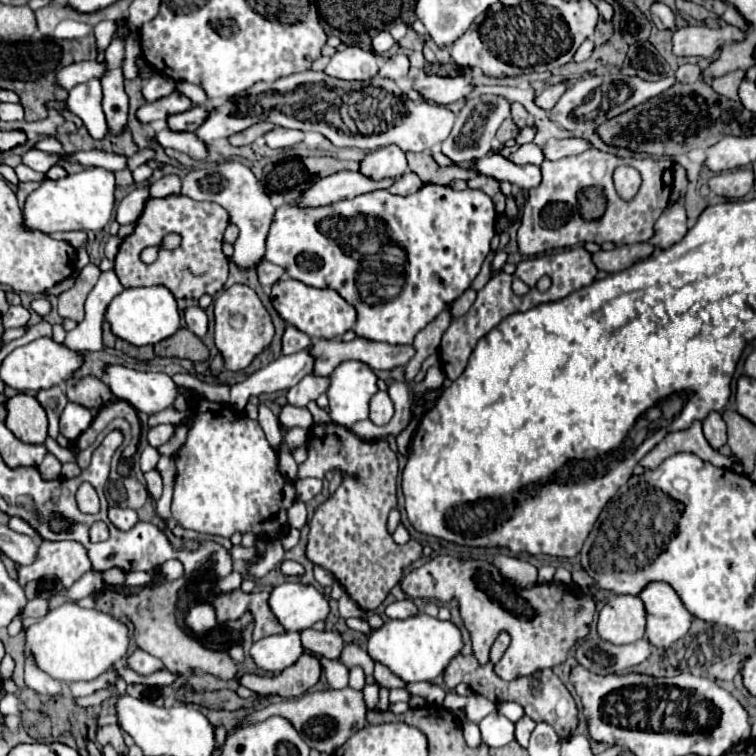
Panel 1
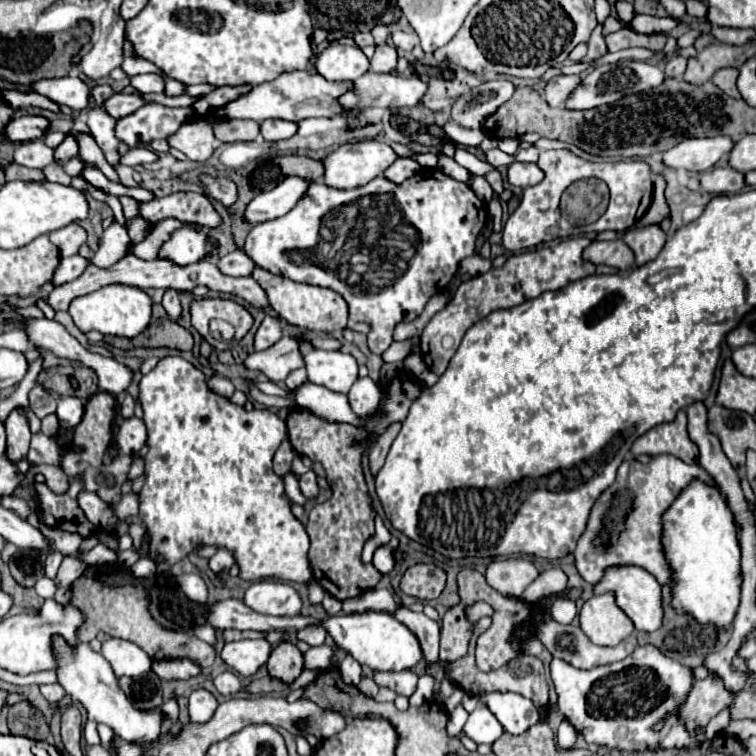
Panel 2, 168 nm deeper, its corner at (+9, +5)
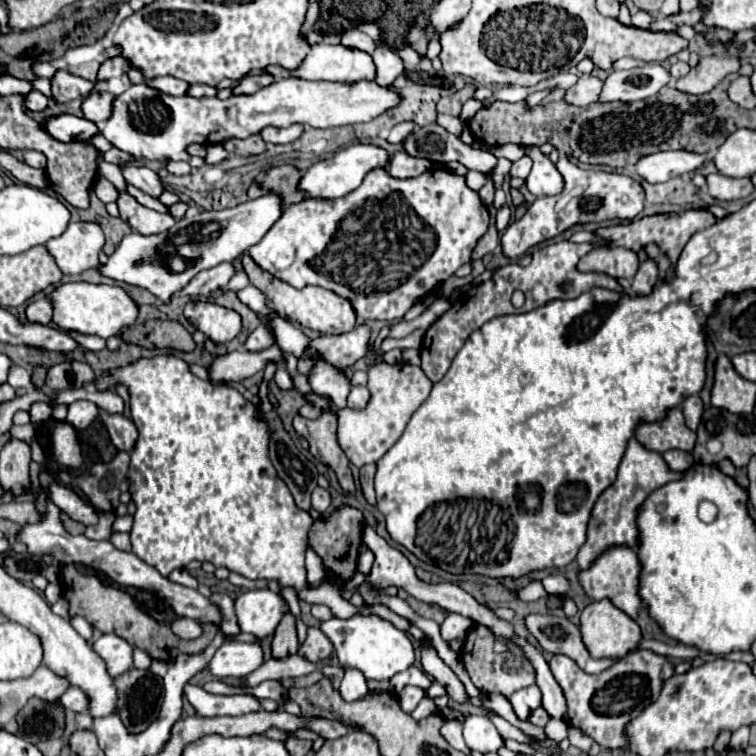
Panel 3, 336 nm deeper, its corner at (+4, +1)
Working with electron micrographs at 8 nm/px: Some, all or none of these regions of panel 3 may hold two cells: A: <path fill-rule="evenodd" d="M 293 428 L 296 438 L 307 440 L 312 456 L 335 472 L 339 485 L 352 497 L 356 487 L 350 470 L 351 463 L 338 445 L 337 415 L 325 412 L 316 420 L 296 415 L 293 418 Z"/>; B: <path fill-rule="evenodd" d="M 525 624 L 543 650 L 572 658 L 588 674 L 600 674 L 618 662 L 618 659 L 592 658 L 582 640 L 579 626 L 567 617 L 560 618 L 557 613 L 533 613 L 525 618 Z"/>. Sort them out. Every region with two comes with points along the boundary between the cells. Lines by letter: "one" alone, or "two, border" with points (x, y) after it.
A: one
B: one

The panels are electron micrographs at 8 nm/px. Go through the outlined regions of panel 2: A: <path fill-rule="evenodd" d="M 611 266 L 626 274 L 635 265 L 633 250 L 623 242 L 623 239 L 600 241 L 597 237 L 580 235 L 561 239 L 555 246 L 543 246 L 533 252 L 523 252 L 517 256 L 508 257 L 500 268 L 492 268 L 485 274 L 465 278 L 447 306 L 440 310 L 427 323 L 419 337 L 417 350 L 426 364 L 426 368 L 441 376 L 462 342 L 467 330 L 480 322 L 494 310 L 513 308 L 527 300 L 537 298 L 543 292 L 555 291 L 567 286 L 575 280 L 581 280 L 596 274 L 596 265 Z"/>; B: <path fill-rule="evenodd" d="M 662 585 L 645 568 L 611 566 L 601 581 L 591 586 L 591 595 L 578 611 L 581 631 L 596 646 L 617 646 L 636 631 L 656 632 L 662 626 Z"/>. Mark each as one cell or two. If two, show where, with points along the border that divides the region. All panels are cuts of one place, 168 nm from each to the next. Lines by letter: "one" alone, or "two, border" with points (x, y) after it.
A: two, border (592, 238), (582, 250), (581, 256), (595, 265)
B: two, border (591, 594), (610, 592), (614, 597), (614, 602), (632, 622), (636, 630)

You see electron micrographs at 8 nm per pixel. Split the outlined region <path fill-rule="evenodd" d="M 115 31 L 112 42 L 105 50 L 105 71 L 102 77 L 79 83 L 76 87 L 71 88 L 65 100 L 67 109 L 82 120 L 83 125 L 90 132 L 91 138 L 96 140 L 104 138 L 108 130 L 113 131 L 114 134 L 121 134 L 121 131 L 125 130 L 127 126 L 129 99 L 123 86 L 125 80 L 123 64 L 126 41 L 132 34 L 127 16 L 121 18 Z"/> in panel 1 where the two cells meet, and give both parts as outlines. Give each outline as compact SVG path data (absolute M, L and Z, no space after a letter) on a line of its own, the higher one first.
M127 16L121 18L115 31L112 42L105 50L105 71L100 81L103 90L102 108L107 126L114 134L121 134L127 126L129 112L129 99L123 86L125 46L128 36L132 34Z
M94 78L71 88L65 100L67 109L82 120L91 138L96 140L104 138L109 130L102 99L102 83L100 78Z

